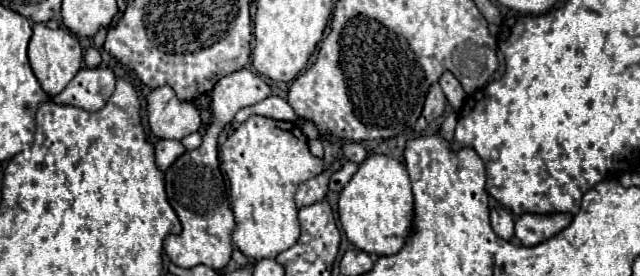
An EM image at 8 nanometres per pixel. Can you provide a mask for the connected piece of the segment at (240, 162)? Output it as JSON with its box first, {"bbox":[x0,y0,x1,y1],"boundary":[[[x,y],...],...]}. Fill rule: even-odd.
{"bbox":[220,114,324,260],"boundary":[[[252,114],[234,130],[234,134],[224,142],[224,146],[221,146],[220,168],[230,180],[232,212],[236,218],[232,240],[236,248],[240,248],[250,260],[276,258],[276,254],[290,248],[300,236],[298,208],[294,204],[296,190],[302,182],[318,176],[324,170],[324,160],[308,150],[308,140],[302,130],[294,122],[280,122]]]}

